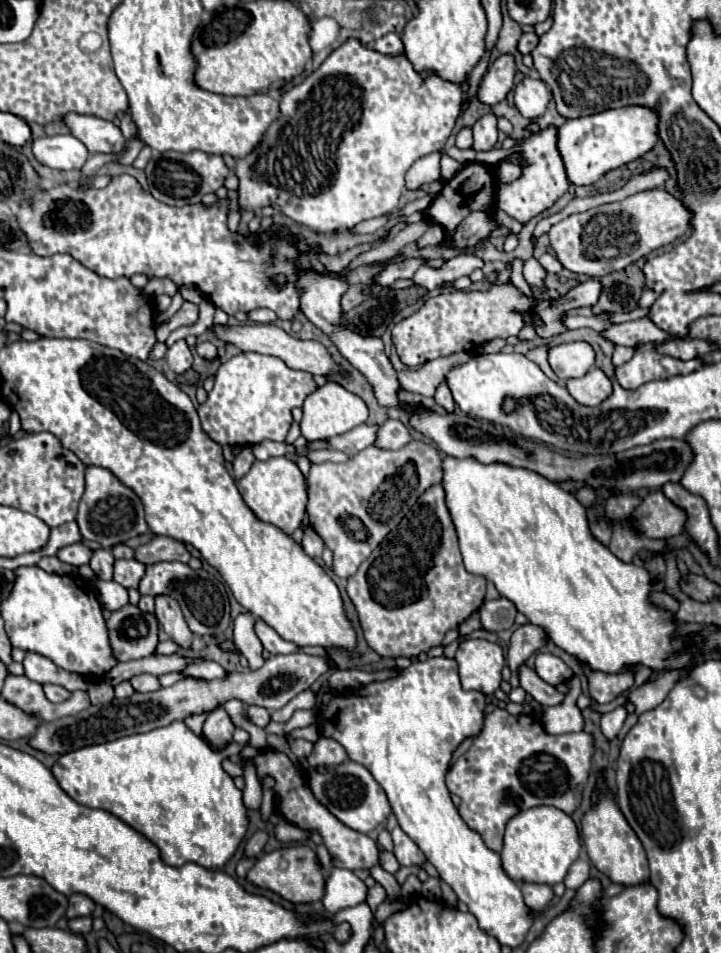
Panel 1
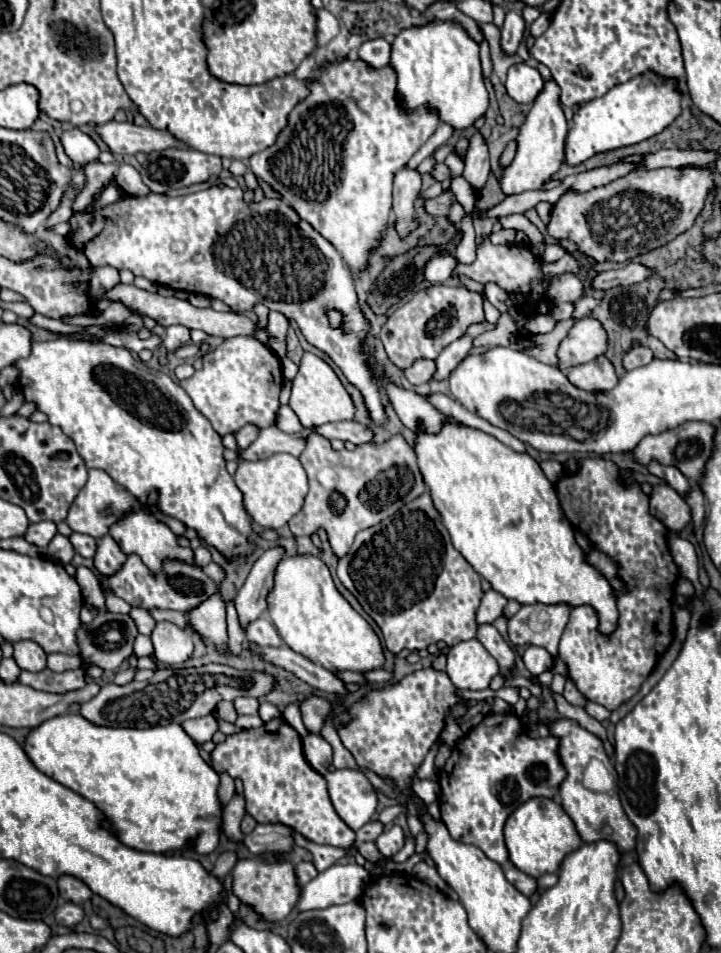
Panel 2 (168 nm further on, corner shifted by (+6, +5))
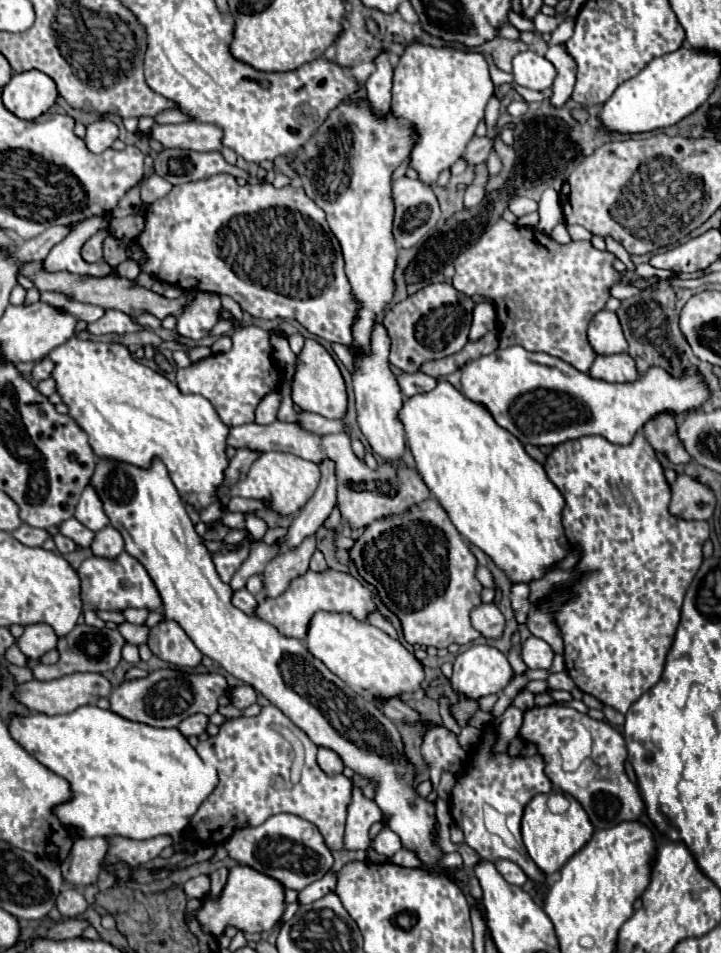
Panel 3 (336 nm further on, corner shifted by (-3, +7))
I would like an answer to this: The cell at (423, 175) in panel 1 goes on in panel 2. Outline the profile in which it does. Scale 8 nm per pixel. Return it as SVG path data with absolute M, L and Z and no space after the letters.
M401 168L393 182L393 212L397 222L397 232L405 236L415 228L413 204L421 190L421 174L413 168Z

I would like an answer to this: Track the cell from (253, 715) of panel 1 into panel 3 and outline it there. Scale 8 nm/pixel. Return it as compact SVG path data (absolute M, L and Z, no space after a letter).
M234 686L228 690L228 698L230 698L230 704L236 706L236 708L246 708L250 704L256 702L256 692L252 686Z

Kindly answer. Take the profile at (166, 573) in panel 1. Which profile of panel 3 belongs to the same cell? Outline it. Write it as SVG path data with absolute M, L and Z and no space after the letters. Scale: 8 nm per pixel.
M128 552L118 554L118 558L86 558L80 568L76 570L80 576L80 598L82 606L88 610L110 610L110 612L124 612L126 608L148 608L156 610L162 606L158 590L148 576L146 568Z

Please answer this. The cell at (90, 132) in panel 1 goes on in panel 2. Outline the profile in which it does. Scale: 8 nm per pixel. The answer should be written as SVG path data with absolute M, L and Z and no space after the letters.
M109 120L105 124L97 124L95 134L109 146L113 154L149 154L171 146L183 146L169 132L161 132L151 126L135 126L131 122Z

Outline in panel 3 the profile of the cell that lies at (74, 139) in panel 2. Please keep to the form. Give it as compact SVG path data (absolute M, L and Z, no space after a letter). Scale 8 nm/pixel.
M100 120L100 122L88 124L88 132L86 132L84 142L90 152L100 154L106 148L110 148L116 138L118 138L118 126L110 120Z

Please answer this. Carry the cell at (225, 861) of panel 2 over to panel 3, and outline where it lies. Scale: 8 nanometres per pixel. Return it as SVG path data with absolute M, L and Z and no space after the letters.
M200 874L200 876L196 876L196 878L186 880L182 888L184 888L184 894L186 894L188 898L198 898L198 900L202 900L202 898L206 898L206 896L210 894L210 878L208 878L206 874Z

